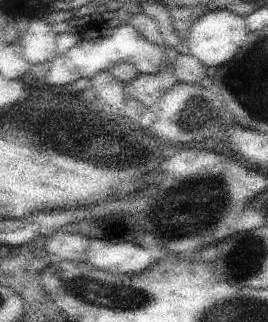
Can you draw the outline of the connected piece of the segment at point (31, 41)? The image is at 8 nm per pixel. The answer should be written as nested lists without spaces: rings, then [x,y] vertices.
[[[37,16],[33,17],[29,22],[28,30],[19,40],[23,48],[23,57],[30,65],[51,62],[58,54],[56,36],[50,23],[46,23]]]

